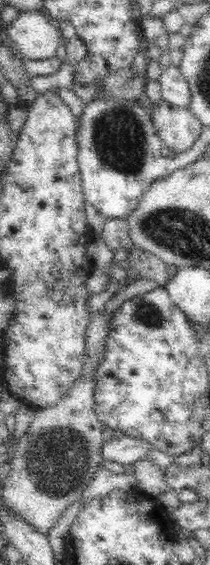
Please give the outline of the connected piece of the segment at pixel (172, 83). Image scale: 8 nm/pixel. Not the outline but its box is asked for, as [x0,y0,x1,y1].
[158,64,191,109]

